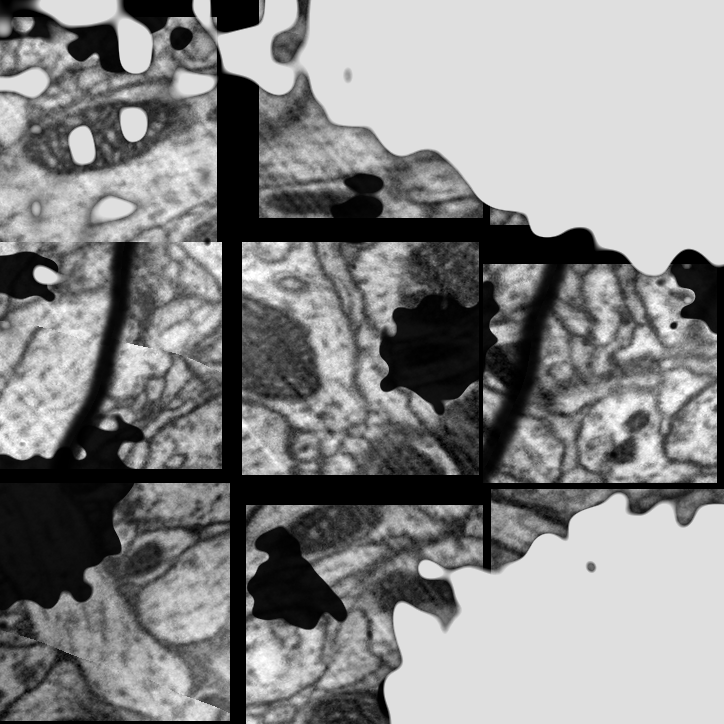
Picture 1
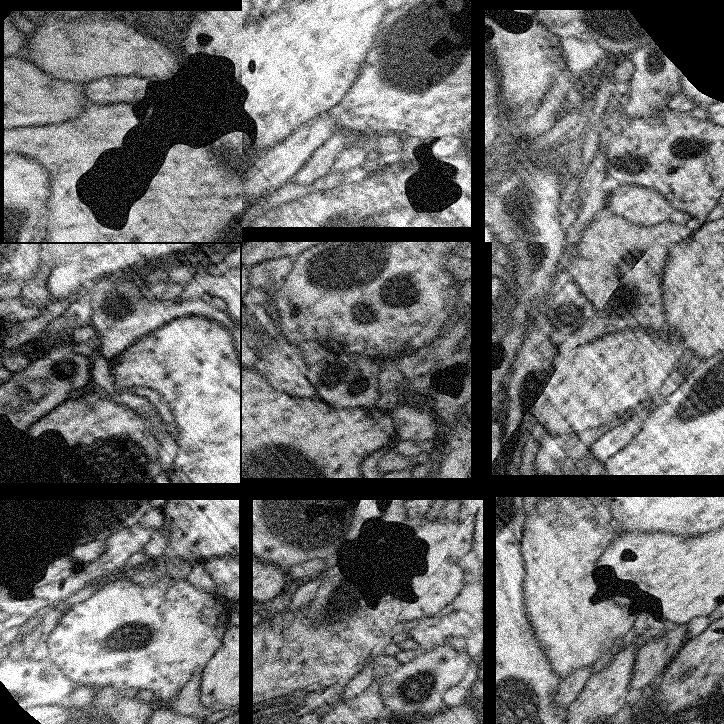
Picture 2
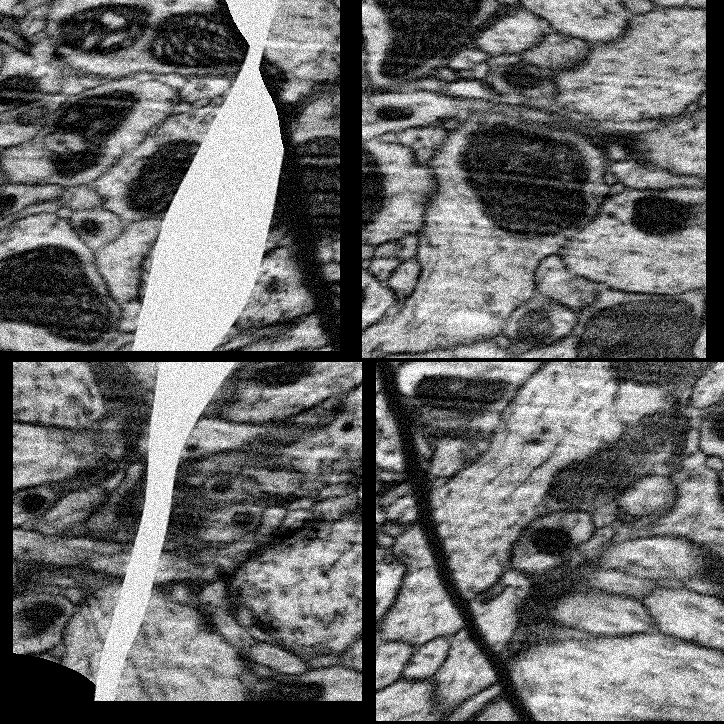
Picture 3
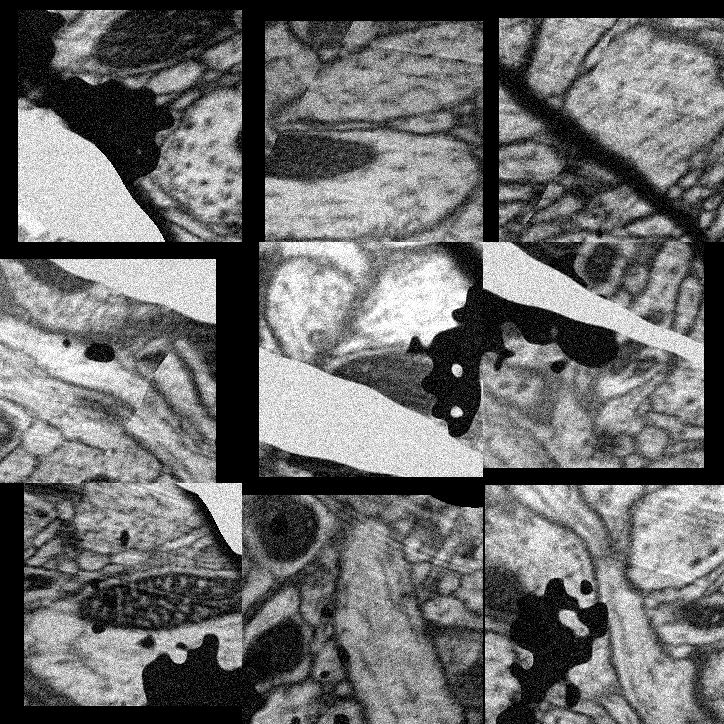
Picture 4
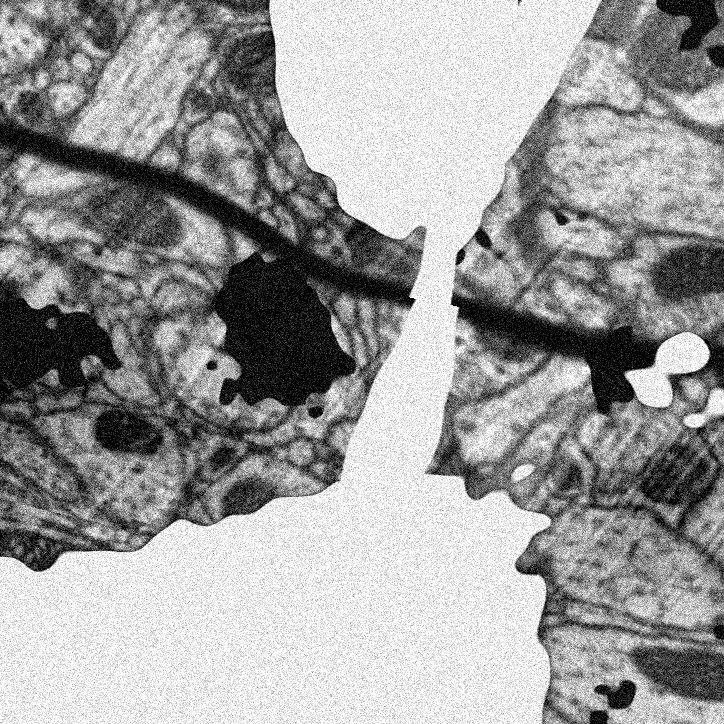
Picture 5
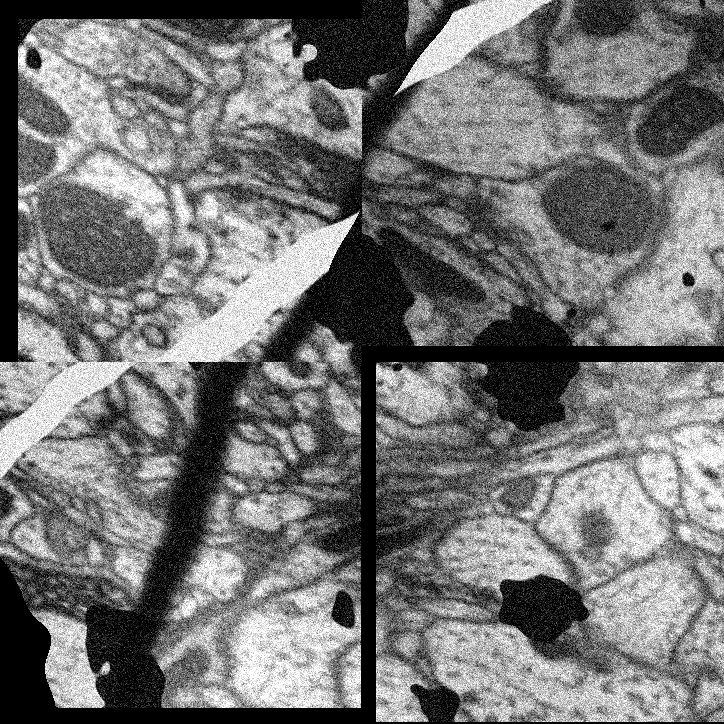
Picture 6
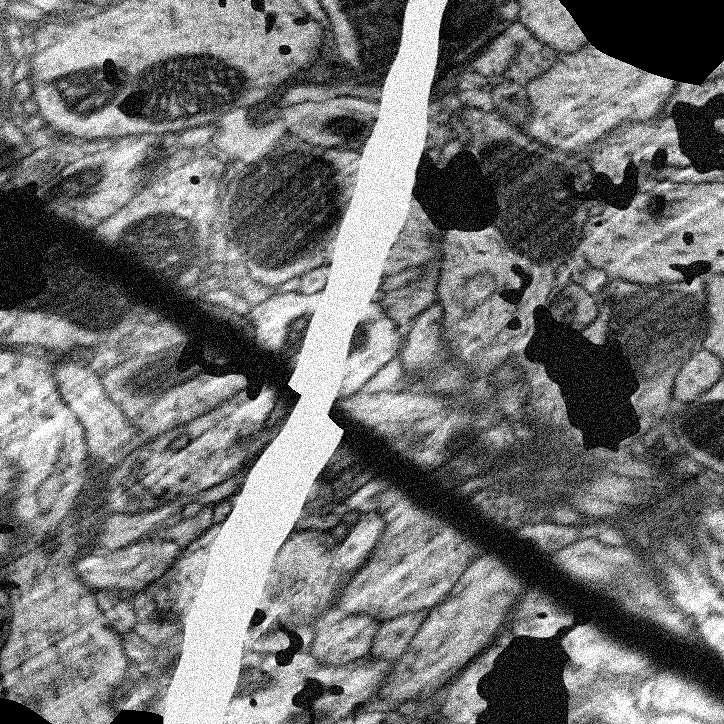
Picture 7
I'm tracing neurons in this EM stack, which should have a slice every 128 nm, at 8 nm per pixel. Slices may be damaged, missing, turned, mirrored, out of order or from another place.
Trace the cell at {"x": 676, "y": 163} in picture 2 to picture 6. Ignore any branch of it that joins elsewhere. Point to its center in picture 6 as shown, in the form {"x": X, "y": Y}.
{"x": 722, "y": 489}

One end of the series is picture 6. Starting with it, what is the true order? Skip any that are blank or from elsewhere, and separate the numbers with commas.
6, 2, 4, 5, 1, 7, 3

